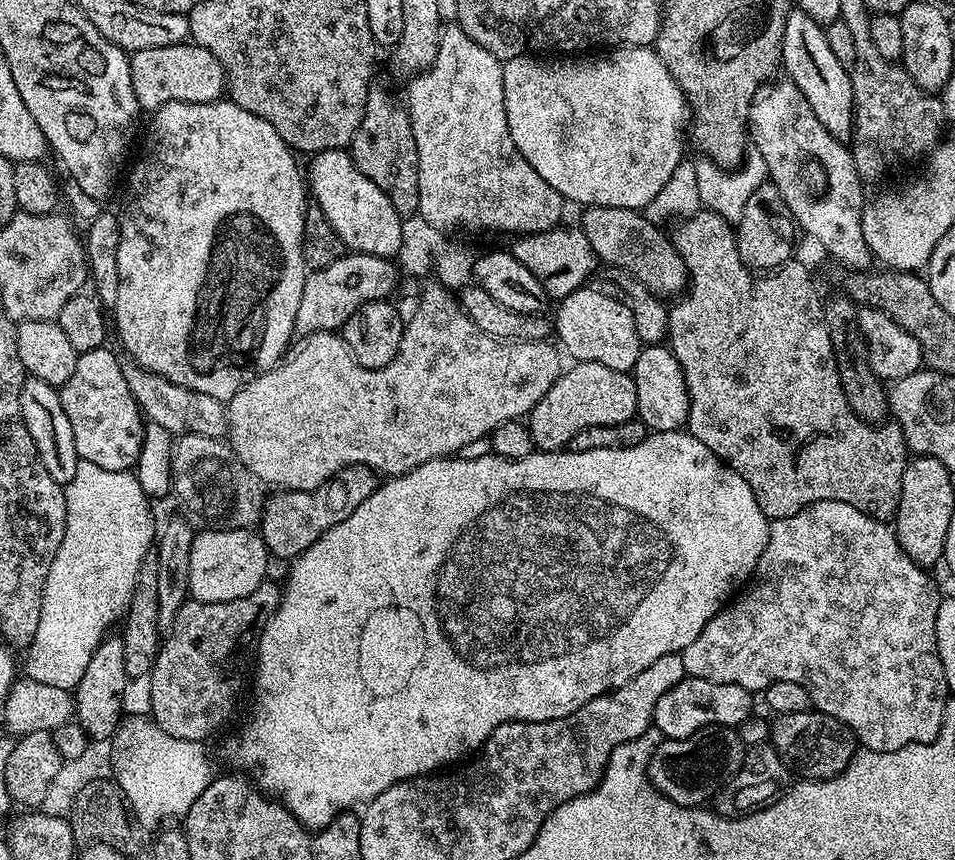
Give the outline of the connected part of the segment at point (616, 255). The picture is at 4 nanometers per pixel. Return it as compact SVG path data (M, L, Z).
M634 208L583 209L584 217L578 220L586 234L586 242L594 250L601 265L609 264L620 272L628 272L635 280L642 282L646 290L661 298L676 298L687 289L688 271L671 239L659 232L657 225Z

